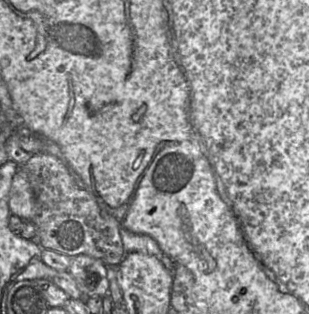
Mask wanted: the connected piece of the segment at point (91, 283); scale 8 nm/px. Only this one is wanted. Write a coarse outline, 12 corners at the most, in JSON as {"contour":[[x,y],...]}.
{"contour":[[84,254],[68,272],[87,298],[109,294],[107,266]]}

